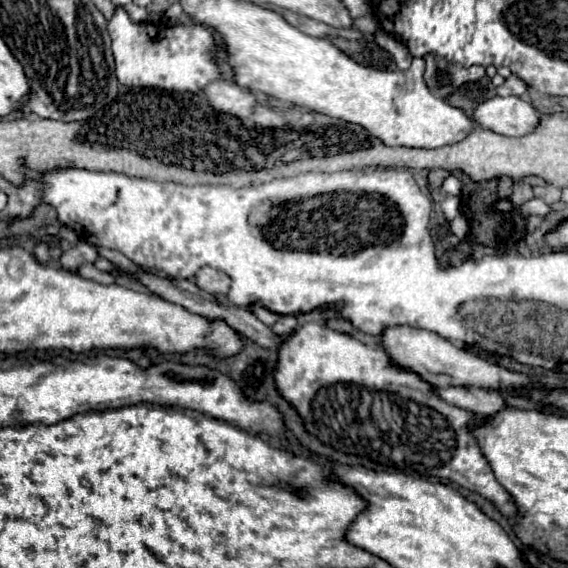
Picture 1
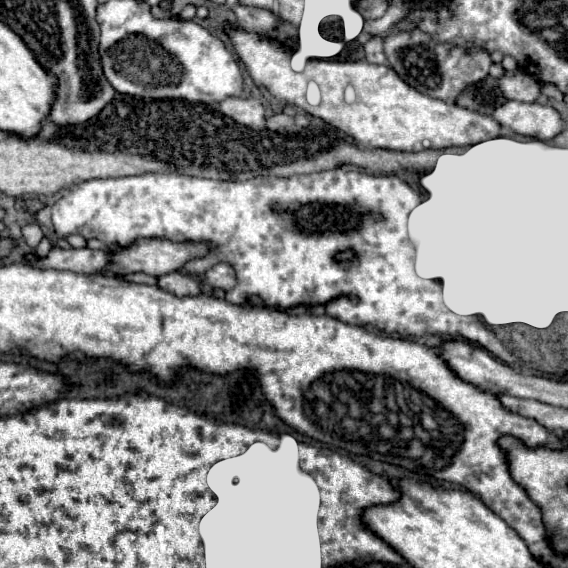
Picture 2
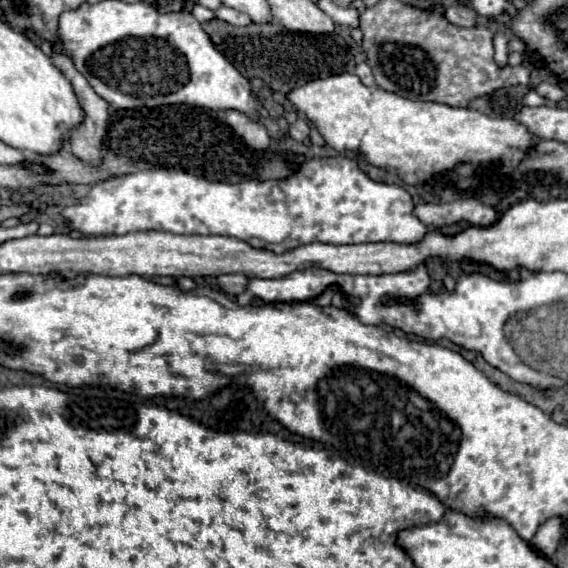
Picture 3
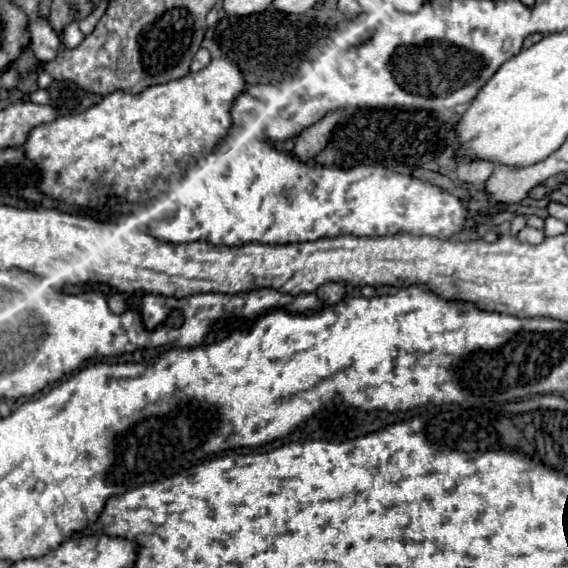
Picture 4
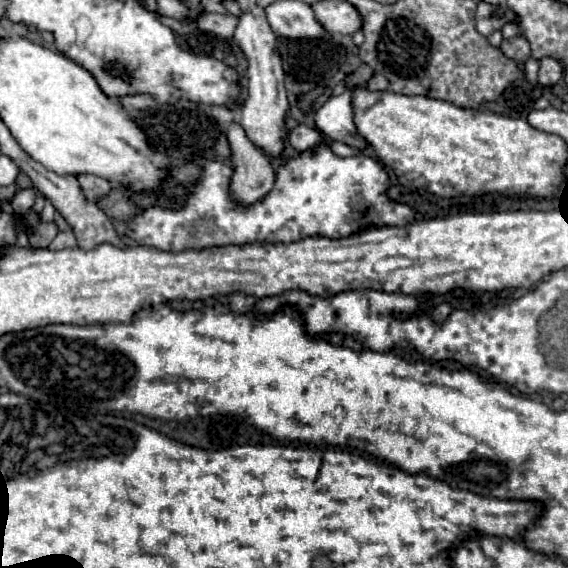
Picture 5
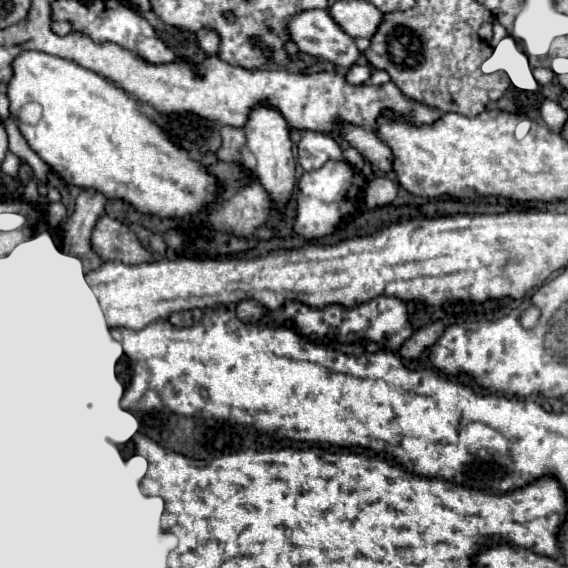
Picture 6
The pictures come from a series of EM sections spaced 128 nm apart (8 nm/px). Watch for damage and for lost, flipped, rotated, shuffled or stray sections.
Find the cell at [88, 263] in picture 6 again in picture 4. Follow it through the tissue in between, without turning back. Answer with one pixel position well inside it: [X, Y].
[476, 173]

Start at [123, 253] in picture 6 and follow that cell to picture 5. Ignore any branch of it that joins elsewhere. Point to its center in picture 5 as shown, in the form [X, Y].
[92, 228]

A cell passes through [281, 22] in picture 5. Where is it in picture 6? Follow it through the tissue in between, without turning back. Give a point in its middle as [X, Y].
[317, 34]

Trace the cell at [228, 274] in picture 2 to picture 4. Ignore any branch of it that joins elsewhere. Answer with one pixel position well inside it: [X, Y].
[330, 295]

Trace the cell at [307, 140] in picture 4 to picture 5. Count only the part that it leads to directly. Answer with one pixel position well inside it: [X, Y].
[252, 175]

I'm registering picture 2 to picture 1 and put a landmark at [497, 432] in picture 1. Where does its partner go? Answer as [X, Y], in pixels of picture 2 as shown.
[499, 430]

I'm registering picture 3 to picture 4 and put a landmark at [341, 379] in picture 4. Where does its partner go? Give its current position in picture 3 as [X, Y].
[225, 378]

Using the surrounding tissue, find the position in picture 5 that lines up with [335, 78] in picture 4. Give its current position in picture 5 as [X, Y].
[226, 80]

